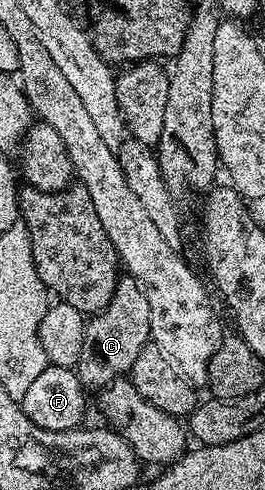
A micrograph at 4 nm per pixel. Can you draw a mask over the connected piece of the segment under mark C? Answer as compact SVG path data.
M130 276L120 277L115 285L113 300L101 313L94 315L84 328L84 343L77 365L77 373L84 387L106 388L117 378L130 375L133 360L141 356L141 348L151 342L149 328L149 300L135 279Z

